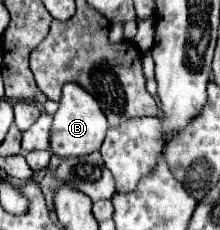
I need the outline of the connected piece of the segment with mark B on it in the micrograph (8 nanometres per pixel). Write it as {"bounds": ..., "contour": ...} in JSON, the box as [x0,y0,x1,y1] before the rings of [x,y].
{"bounds":[51,82,107,158],"contour":[[[69,82],[63,86],[63,94],[59,100],[59,110],[53,116],[53,126],[51,126],[51,152],[57,154],[59,158],[69,158],[69,156],[83,156],[91,154],[101,148],[105,132],[107,132],[107,118],[103,110],[99,108],[99,102],[83,90],[79,84]]]}

